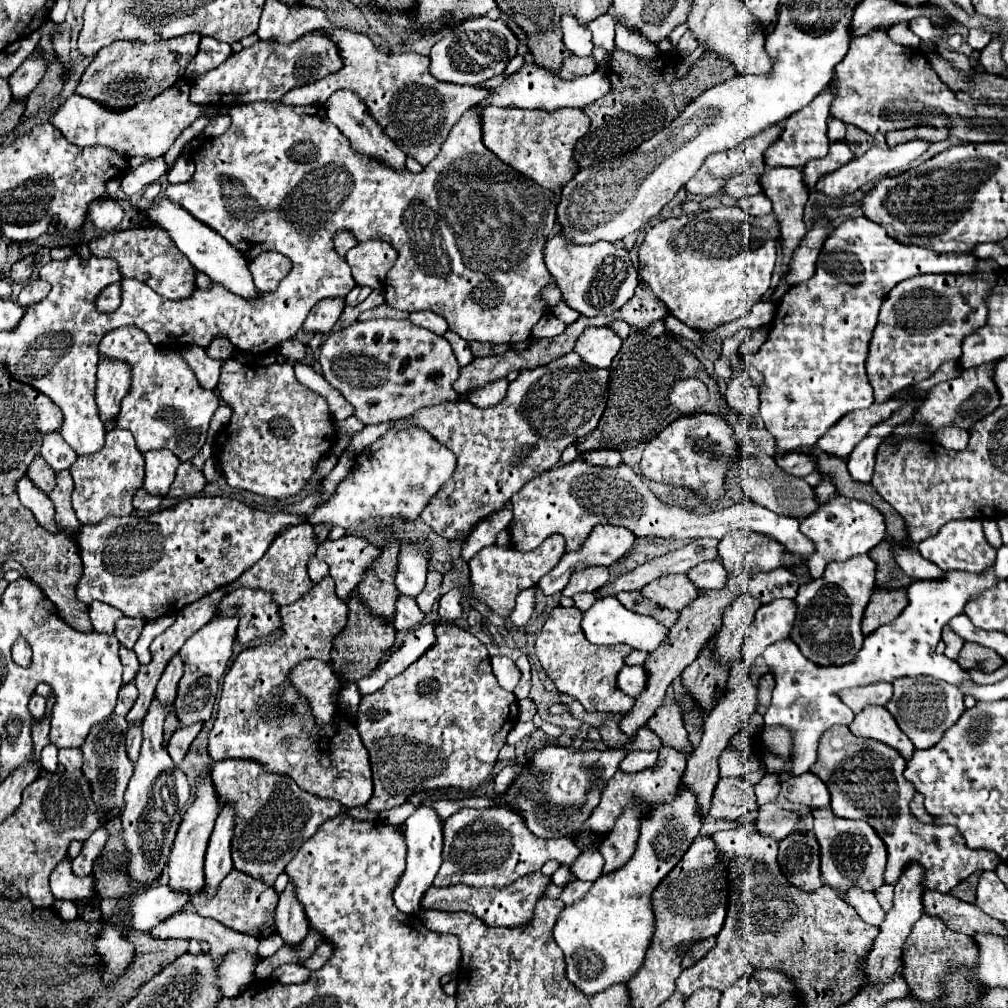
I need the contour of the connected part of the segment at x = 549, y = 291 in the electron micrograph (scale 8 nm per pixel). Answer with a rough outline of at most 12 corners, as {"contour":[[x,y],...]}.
{"contour":[[550,282],[540,298],[548,308],[556,308],[562,300],[558,284]]}

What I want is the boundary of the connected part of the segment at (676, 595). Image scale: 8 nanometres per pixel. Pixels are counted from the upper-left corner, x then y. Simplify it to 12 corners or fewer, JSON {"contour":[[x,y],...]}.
{"contour":[[686,574],[662,576],[640,592],[678,612],[698,596]]}

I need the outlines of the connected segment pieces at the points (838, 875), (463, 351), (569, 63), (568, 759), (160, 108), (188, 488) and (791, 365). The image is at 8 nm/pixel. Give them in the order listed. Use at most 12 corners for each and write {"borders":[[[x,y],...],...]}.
{"borders":[[[812,812],[820,872],[846,888],[884,884],[886,846],[870,824]],[[446,332],[444,338],[452,344],[452,350],[466,366],[474,360],[466,340],[456,332]],[[570,56],[558,76],[574,80],[596,72],[592,56]],[[642,728],[626,746],[540,748],[500,798],[438,800],[458,808],[508,802],[530,832],[562,838],[598,806],[632,750],[658,750]],[[178,84],[134,108],[72,94],[50,122],[70,144],[162,158],[208,106]],[[190,462],[178,466],[168,498],[186,498],[206,486]],[[834,228],[748,364],[776,454],[872,404],[880,306],[976,256]]]}

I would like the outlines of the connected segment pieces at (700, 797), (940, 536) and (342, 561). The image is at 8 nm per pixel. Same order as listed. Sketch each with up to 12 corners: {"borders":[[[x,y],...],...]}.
{"borders":[[[740,684],[704,716],[704,736],[682,782],[708,818],[718,756],[758,710],[758,688]],[[954,520],[918,544],[942,570],[982,572],[996,550],[982,520]],[[360,536],[324,540],[316,558],[330,566],[348,602],[382,546]]]}

